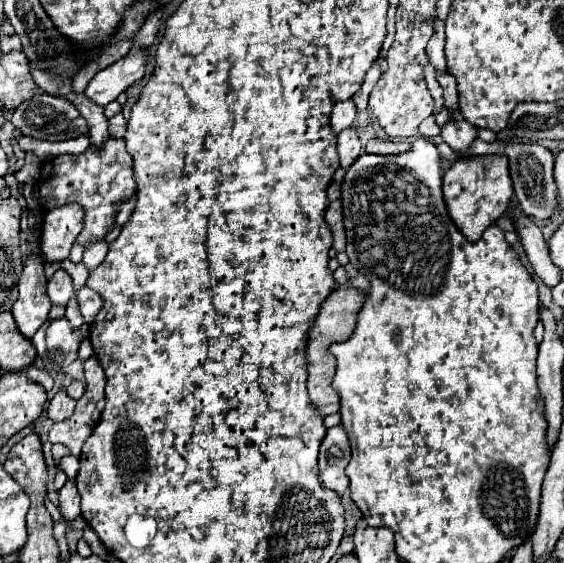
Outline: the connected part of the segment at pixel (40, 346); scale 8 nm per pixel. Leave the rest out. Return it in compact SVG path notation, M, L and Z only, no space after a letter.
M47 319L45 323L37 330L35 335L31 338L31 342L35 345L37 349L37 355L39 357L43 357L46 353L46 340L45 334L47 327L49 327L49 323L51 323L51 319Z

